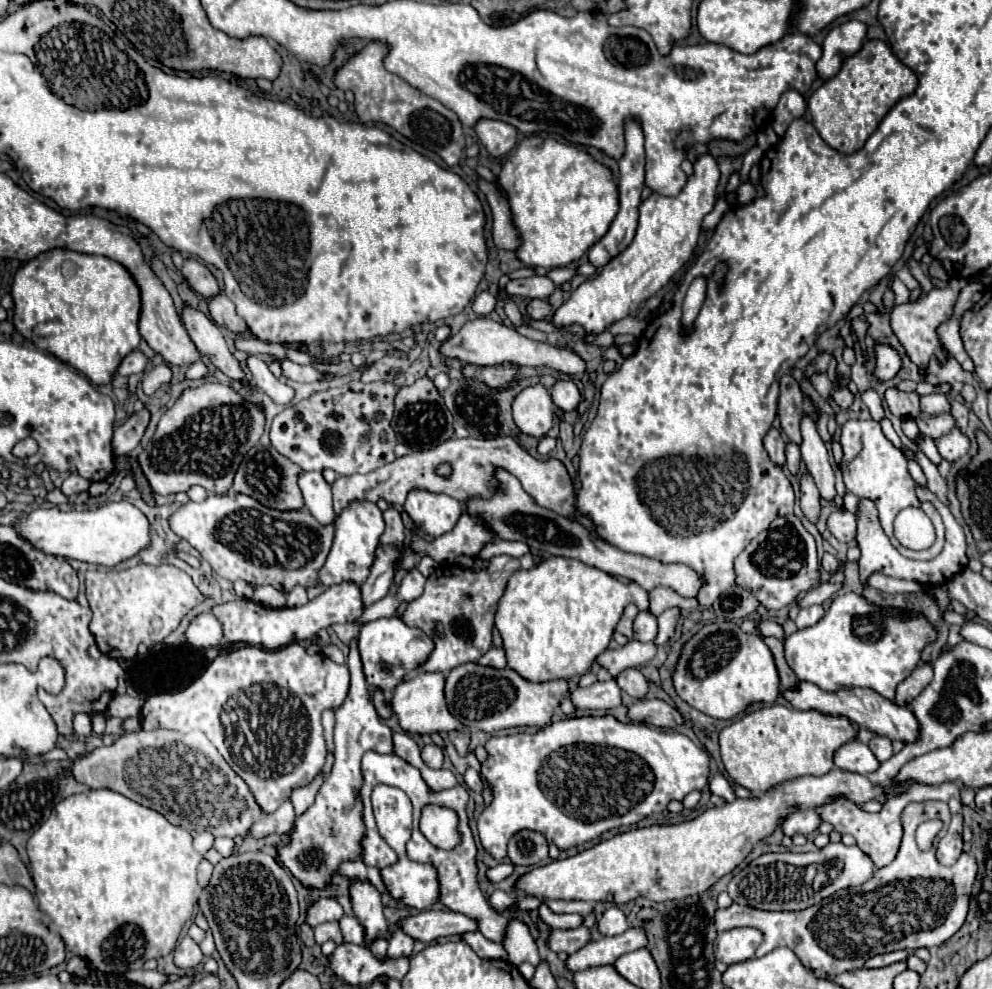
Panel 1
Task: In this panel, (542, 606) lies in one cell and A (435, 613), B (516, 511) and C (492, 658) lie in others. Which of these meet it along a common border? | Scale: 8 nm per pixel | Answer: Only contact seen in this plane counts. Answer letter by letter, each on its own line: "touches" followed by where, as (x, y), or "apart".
A: touches (506, 586)
B: touches (581, 562)
C: touches (505, 656)

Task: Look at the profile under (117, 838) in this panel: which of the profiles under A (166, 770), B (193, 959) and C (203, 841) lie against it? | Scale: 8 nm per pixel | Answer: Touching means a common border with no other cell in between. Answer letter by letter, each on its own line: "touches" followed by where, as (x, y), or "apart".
A: touches (143, 806)
B: touches (176, 944)
C: touches (193, 847)

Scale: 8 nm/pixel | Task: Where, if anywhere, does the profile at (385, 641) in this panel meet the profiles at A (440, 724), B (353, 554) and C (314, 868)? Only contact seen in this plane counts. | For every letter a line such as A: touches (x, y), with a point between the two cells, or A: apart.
A: touches (403, 681)
B: apart
C: touches (362, 665)

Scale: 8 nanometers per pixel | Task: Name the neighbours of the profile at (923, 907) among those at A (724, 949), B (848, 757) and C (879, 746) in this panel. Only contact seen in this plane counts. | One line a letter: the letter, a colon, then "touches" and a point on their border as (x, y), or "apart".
A: touches (747, 926)
B: apart
C: apart

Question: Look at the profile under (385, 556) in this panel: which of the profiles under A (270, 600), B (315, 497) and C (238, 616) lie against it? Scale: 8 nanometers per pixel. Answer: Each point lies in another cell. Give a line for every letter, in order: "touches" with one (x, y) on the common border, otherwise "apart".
A: apart
B: apart
C: touches (360, 596)

